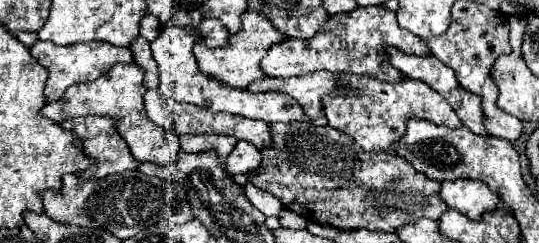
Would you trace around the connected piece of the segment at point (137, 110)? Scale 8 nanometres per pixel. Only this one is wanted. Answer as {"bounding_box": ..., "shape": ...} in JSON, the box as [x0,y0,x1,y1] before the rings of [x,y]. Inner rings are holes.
{"bounding_box":[42,63,180,163],"shape":[[[134,63],[116,65],[108,73],[104,73],[102,77],[98,77],[94,81],[72,85],[58,101],[48,103],[42,109],[42,115],[52,119],[54,123],[62,123],[64,119],[84,117],[84,115],[108,115],[108,117],[114,117],[116,119],[116,129],[122,135],[122,139],[128,143],[134,159],[152,161],[152,163],[176,163],[178,161],[178,153],[180,153],[178,135],[166,133],[166,129],[162,129],[160,125],[152,123],[146,117],[144,99],[142,99],[146,87],[142,85],[142,77],[144,77],[144,71]]]}

